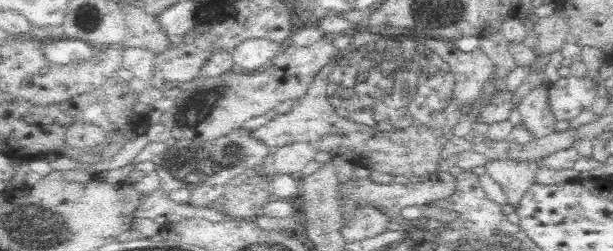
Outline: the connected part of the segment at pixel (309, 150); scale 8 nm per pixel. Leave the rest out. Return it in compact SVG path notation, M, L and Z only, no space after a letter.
M295 142L288 146L275 148L274 166L278 175L294 174L315 160L318 152L305 142Z

